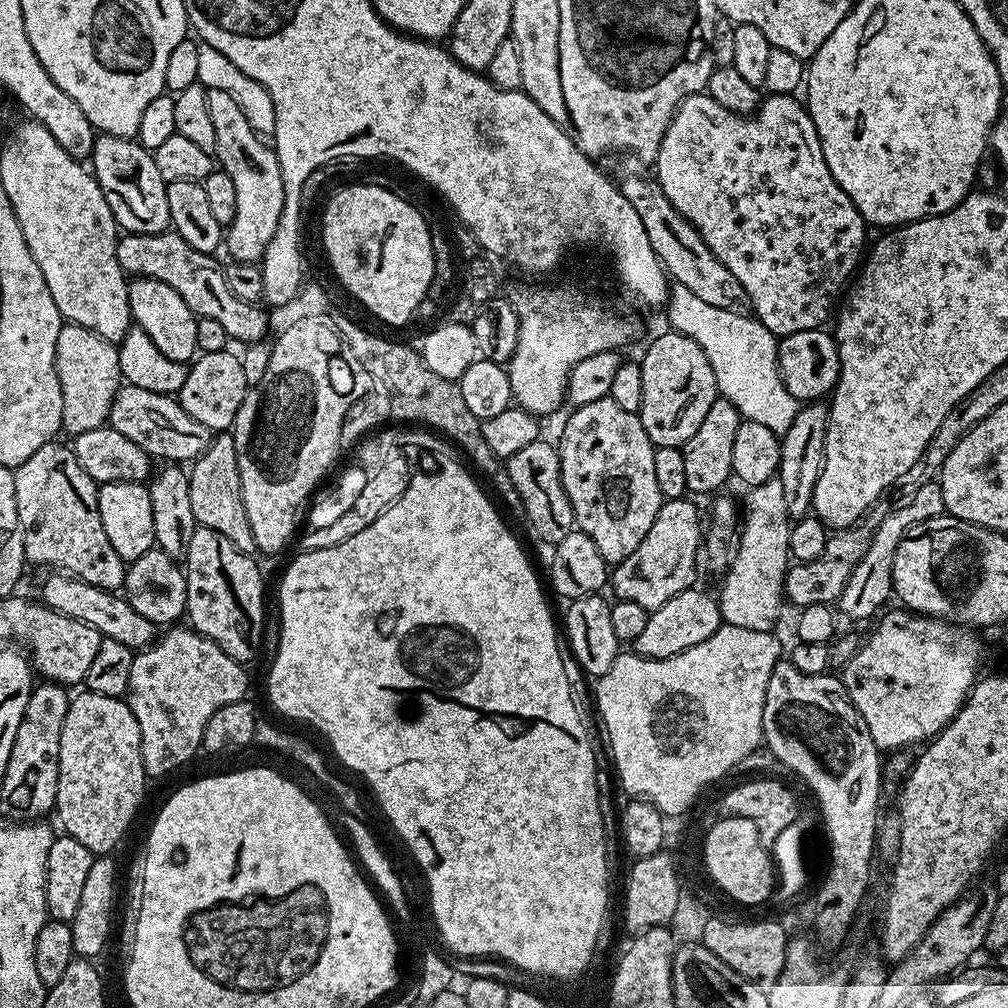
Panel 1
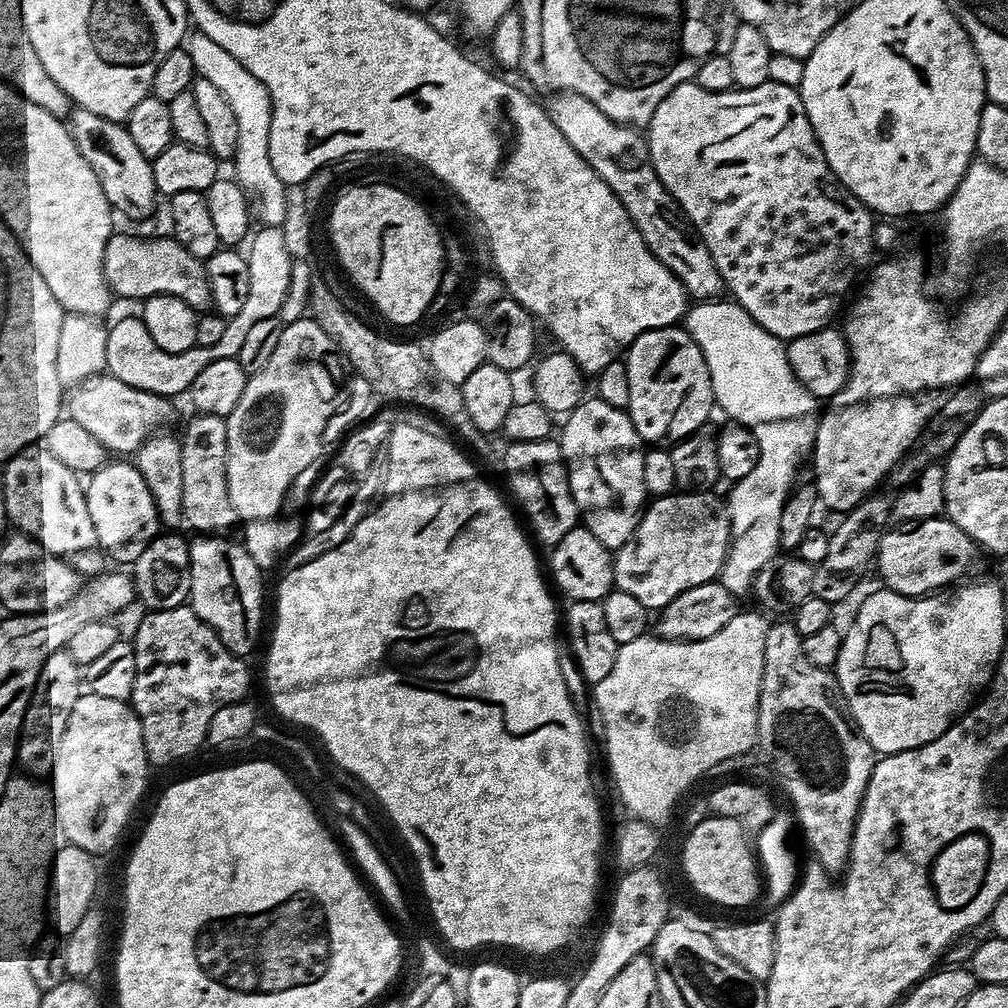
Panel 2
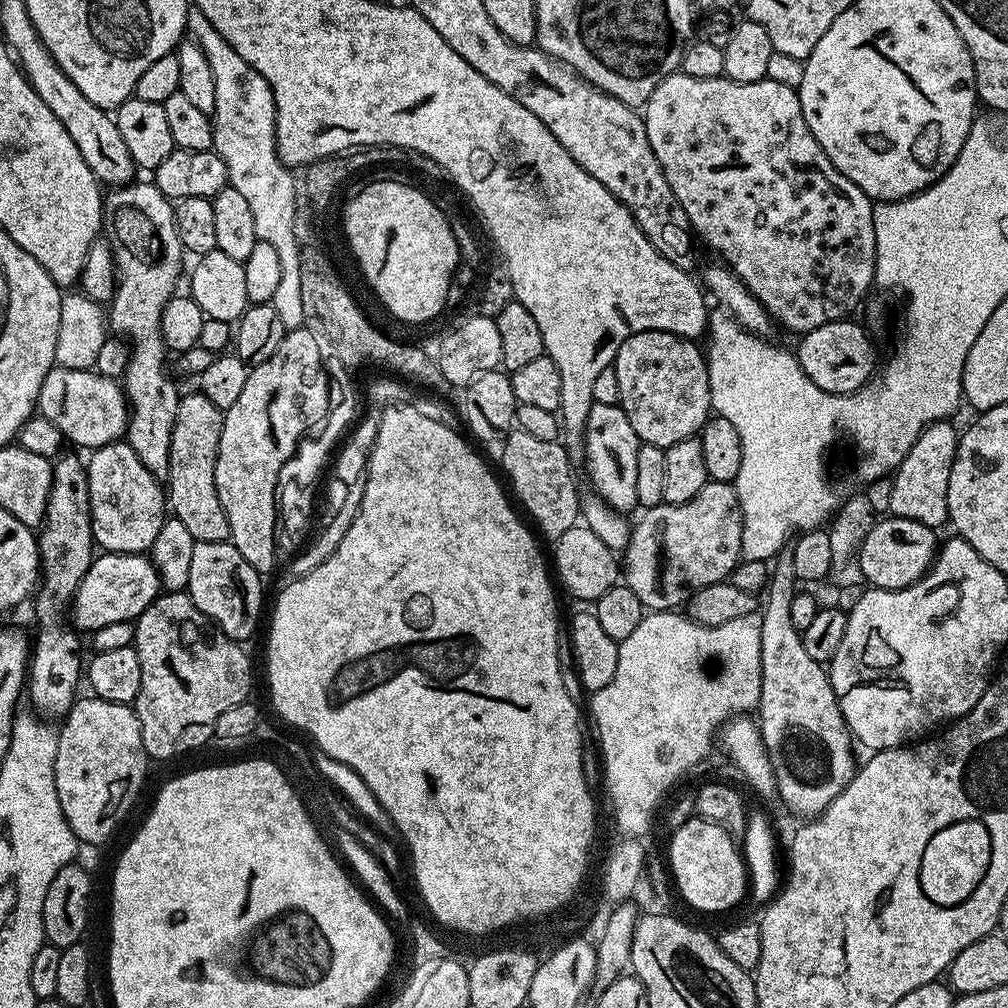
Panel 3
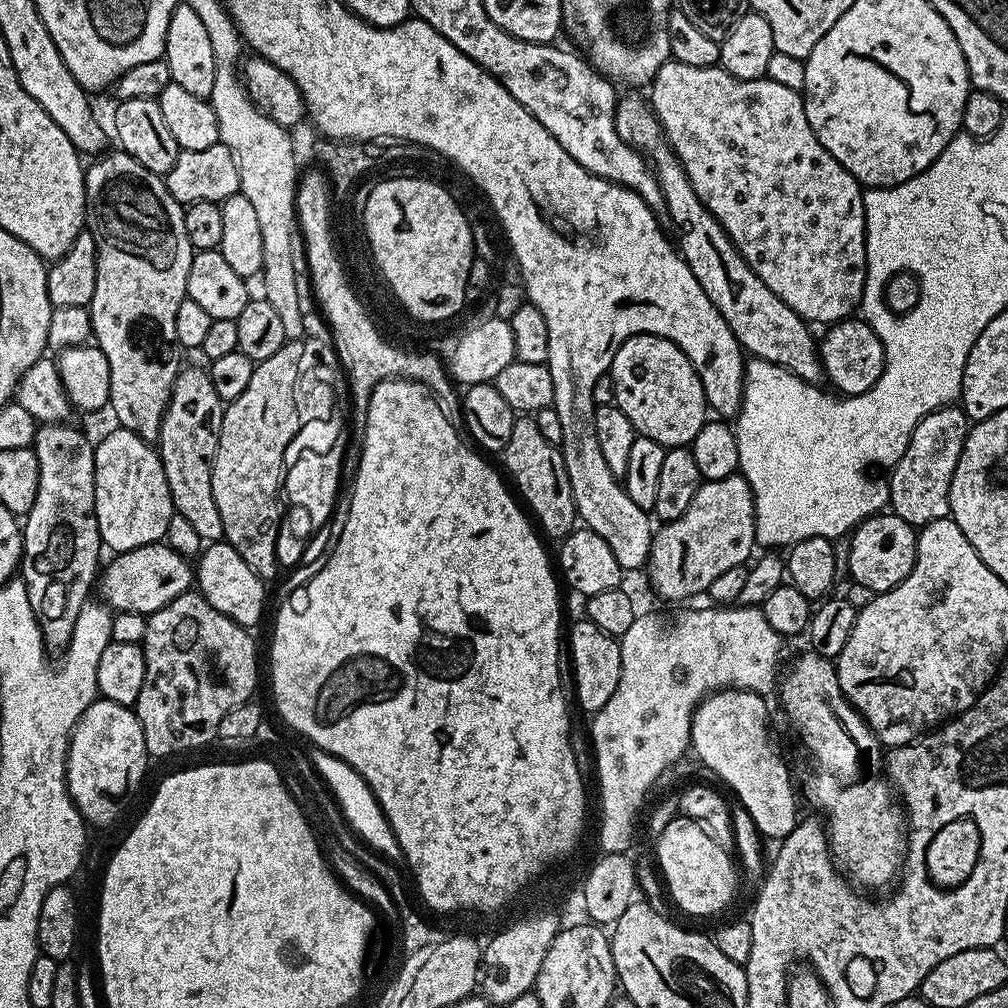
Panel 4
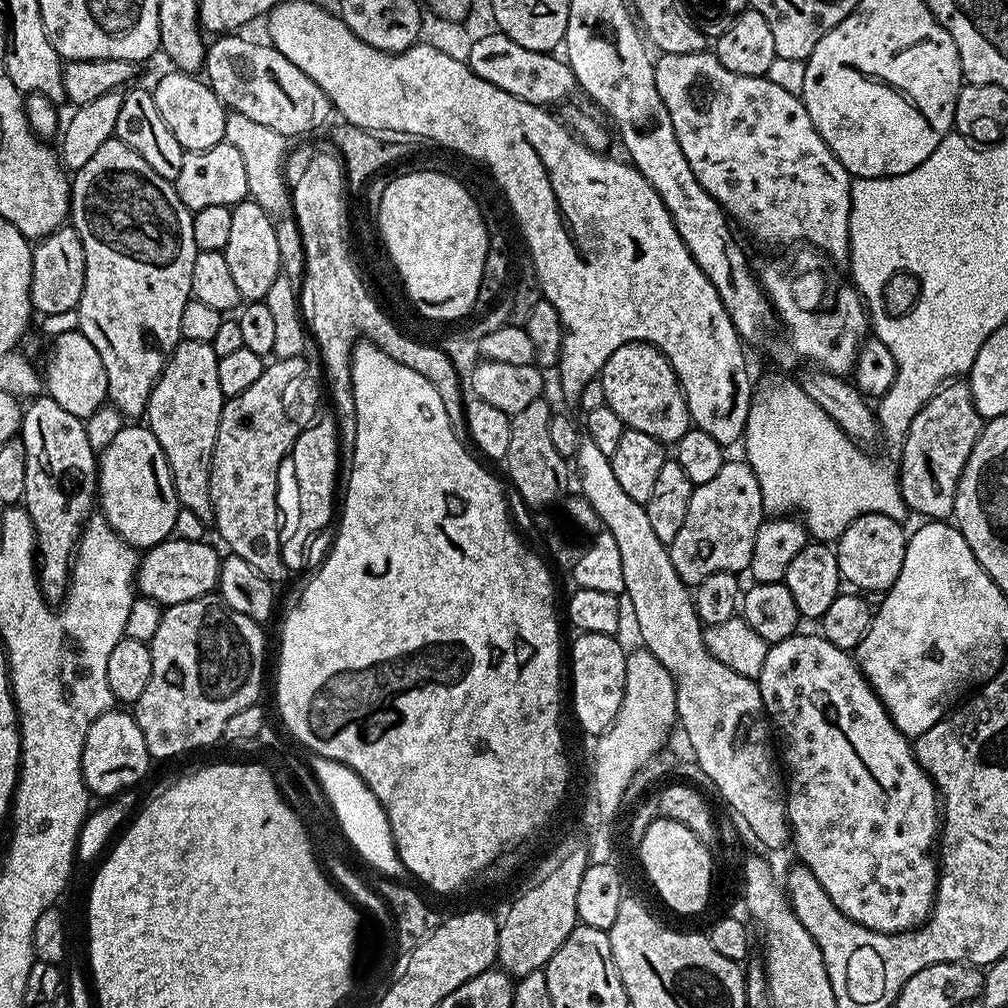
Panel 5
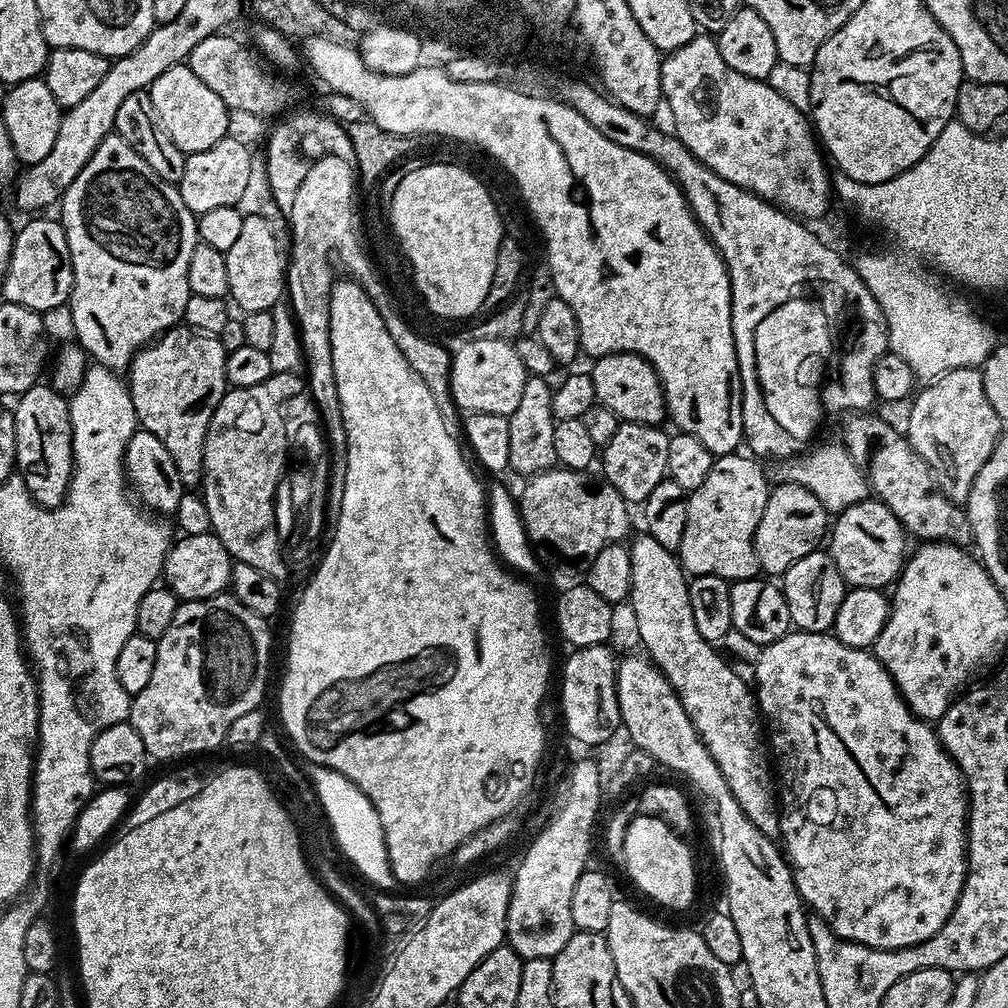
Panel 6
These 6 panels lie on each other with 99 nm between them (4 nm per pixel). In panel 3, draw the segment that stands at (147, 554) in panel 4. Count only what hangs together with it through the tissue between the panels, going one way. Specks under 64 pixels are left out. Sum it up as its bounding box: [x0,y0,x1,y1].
[70,552,162,634]

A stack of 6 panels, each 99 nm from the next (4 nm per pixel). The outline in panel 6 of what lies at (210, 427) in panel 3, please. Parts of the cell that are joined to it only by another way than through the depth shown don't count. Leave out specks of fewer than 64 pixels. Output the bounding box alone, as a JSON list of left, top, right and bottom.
[126,326,230,490]

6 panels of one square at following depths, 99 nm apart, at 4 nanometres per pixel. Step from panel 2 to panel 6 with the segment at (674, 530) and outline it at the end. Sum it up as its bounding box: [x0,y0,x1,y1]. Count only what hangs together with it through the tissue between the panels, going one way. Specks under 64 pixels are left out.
[678,455,770,582]

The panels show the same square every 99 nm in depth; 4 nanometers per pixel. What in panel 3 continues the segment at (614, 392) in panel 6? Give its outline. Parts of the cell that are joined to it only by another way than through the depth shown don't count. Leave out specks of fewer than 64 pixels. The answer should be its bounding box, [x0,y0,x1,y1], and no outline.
[614,332,712,449]

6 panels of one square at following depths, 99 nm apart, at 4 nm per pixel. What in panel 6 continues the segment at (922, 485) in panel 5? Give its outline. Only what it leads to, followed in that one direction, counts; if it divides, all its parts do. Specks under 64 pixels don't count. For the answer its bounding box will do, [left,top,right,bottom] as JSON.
[906,368,1002,505]

